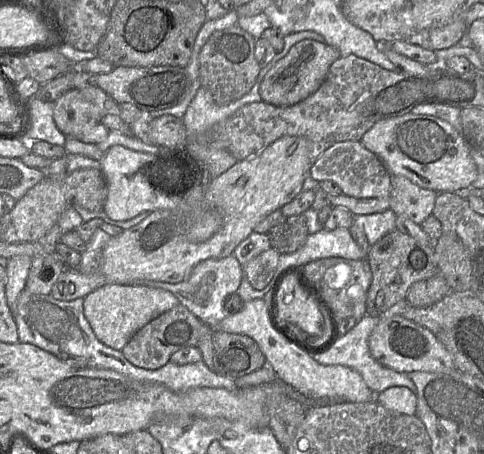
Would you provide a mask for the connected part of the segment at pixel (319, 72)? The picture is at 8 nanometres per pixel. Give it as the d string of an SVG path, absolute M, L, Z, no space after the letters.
M304 39L295 43L263 78L259 88L262 101L275 106L291 106L306 99L321 86L330 66L339 57L339 51L326 42Z

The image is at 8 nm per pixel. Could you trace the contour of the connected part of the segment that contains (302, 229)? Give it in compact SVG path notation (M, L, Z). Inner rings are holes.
M303 214L284 217L267 232L270 246L279 254L292 254L298 251L309 235Z

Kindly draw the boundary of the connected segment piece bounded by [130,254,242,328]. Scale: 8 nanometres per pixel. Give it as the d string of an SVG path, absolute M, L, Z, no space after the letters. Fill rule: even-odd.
M233 254L222 259L207 259L193 267L189 276L179 283L167 283L153 280L134 281L130 285L144 285L161 288L171 292L192 314L203 323L217 328L219 323L230 314L224 308L225 298L236 293L242 279L242 266Z

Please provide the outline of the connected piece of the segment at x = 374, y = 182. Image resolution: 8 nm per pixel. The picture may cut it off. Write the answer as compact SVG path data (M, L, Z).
M342 141L333 144L326 149L312 164L308 176L321 182L325 180L333 181L339 185L342 194L355 198L382 198L389 197L391 193L391 174L380 160L380 158L364 147L360 141Z

